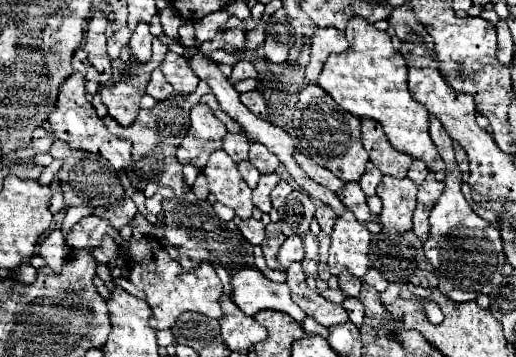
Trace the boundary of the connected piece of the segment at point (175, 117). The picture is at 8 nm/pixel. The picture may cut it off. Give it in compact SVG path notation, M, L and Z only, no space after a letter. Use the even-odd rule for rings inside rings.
M200 80L195 92L191 94L177 94L167 100L157 102L151 110L139 110L135 122L131 126L119 126L111 116L107 116L107 128L111 134L115 134L121 140L129 140L133 144L133 168L135 174L141 178L141 182L157 182L159 186L167 186L173 190L175 196L183 194L183 166L177 162L175 152L183 140L183 134L187 132L189 122L189 110L200 102L202 96L211 90L205 81Z

